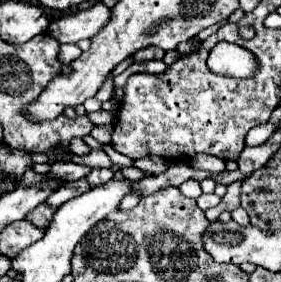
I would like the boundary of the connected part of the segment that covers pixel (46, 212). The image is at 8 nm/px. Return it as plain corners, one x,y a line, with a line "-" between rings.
41,203
39,207
35,207
35,211
31,211
31,215
27,215
27,219
31,223
35,223
37,227
47,227
49,221
53,217
53,209
47,209
45,203

